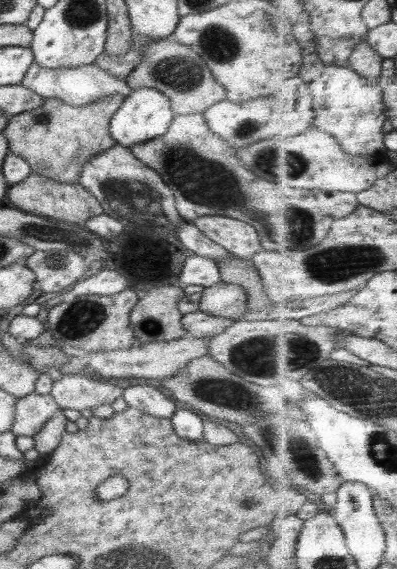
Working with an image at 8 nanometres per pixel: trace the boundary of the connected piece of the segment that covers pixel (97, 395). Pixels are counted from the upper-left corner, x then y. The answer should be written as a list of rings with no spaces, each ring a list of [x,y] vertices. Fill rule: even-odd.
[[[65,374],[61,379],[53,382],[49,394],[62,410],[83,411],[83,409],[95,409],[99,405],[111,405],[118,397],[122,397],[122,387],[121,384],[112,385],[106,380],[95,380],[81,374]]]

